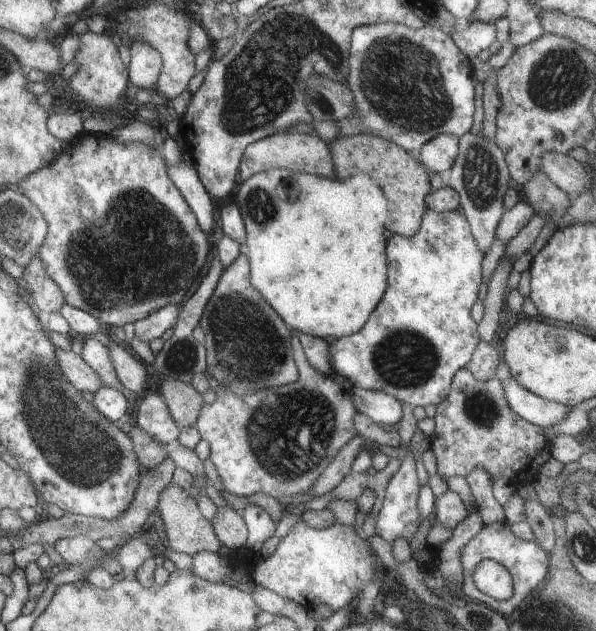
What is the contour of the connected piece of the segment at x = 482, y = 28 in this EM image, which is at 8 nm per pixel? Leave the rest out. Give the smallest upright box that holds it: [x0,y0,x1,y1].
[452,21,497,59]

